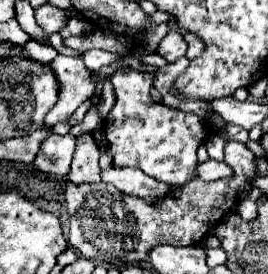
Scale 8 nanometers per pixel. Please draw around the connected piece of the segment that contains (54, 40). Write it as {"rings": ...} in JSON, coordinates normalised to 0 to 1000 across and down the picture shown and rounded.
{"rings":[[[220,120],[190,124],[172,146],[172,157],[205,175],[216,193],[246,204],[295,204],[306,208],[306,197],[295,197],[284,182],[246,172],[235,164],[235,142]]]}

